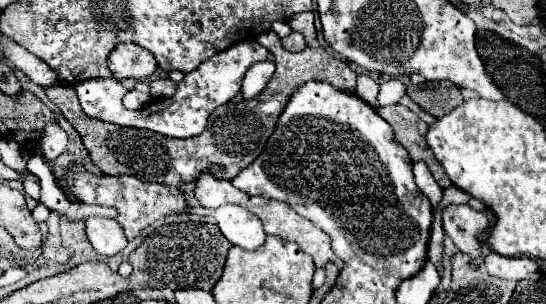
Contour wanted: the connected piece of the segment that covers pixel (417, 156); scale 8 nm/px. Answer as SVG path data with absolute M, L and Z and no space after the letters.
M389 105L385 121L391 123L397 141L409 151L411 161L425 161L431 167L433 175L441 179L441 165L437 159L433 159L433 151L429 151L429 145L425 143L425 131L429 125L403 105Z

